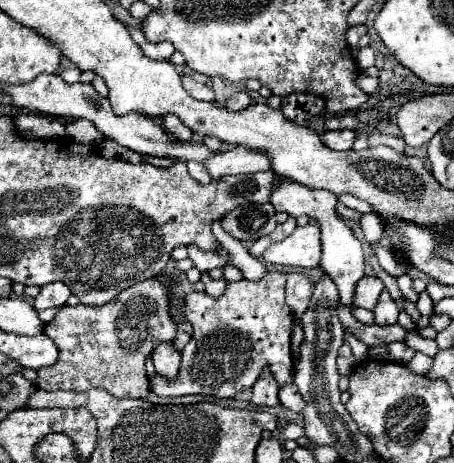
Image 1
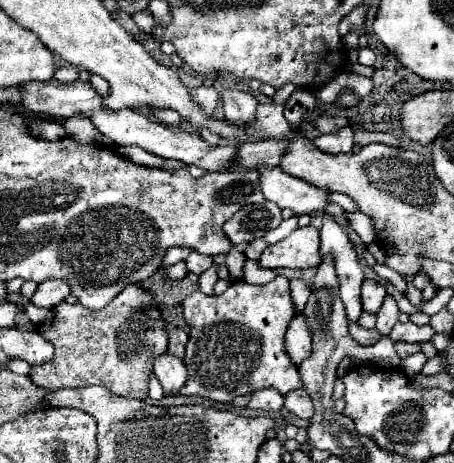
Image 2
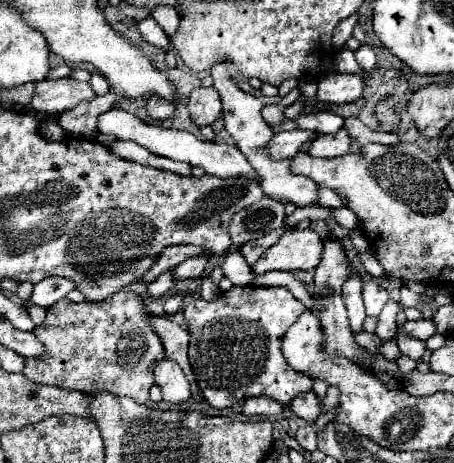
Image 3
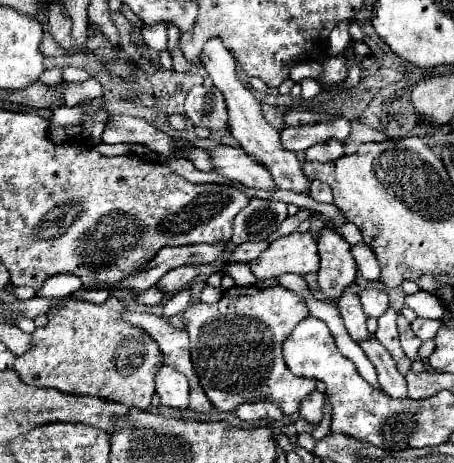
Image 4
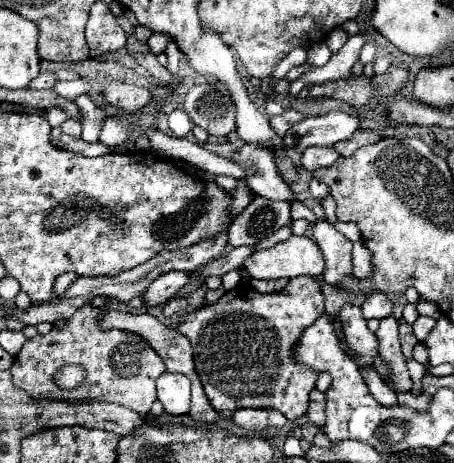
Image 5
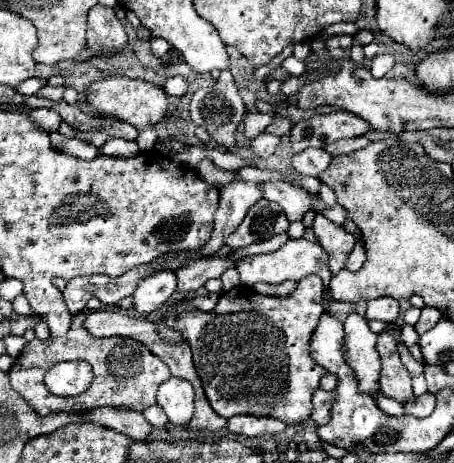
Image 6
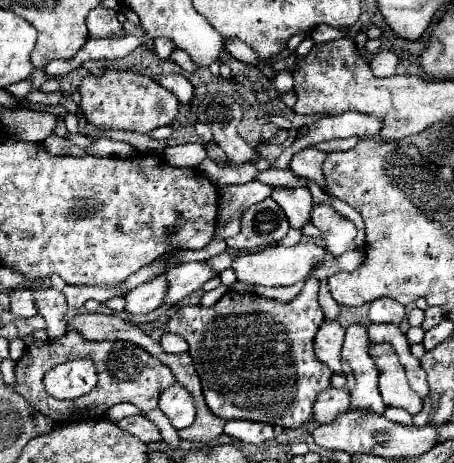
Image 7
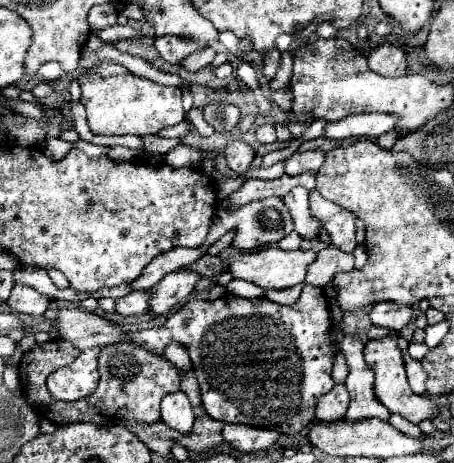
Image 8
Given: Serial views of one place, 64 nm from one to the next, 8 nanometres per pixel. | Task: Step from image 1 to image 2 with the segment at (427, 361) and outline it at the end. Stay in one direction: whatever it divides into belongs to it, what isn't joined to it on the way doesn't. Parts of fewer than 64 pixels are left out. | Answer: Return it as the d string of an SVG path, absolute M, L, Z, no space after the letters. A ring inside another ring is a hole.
M423 352L415 353L413 356L409 356L401 361L399 369L402 372L406 372L408 376L416 376L422 372L424 364L426 364L428 358L423 354Z

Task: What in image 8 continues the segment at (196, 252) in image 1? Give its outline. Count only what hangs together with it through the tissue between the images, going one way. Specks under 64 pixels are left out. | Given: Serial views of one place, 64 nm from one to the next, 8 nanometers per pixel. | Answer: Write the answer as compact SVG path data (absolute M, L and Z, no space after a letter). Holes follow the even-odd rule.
M134 290L124 298L116 300L116 312L122 316L130 316L130 314L146 314L150 312L150 298L152 298L152 290Z

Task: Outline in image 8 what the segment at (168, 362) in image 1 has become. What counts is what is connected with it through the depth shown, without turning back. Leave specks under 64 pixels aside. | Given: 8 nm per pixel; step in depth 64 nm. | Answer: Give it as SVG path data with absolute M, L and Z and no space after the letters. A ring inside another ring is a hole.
M182 390L170 392L170 396L164 396L162 400L162 422L178 432L190 432L194 424L194 412L188 396L184 396Z

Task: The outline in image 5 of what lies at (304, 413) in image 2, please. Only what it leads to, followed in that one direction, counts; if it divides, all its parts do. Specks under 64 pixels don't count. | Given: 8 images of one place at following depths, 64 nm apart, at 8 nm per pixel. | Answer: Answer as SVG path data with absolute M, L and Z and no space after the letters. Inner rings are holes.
M320 390L310 392L310 402L308 402L308 420L314 422L316 426L322 426L326 420L326 398Z

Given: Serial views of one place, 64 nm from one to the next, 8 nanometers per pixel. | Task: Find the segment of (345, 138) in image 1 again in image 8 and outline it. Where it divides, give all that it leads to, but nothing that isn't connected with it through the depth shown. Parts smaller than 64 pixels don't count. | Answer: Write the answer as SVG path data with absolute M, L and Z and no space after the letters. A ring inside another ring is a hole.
M320 150L294 152L286 160L286 174L298 176L298 174L304 174L304 172L318 172L322 162L324 162L324 152L320 152Z

